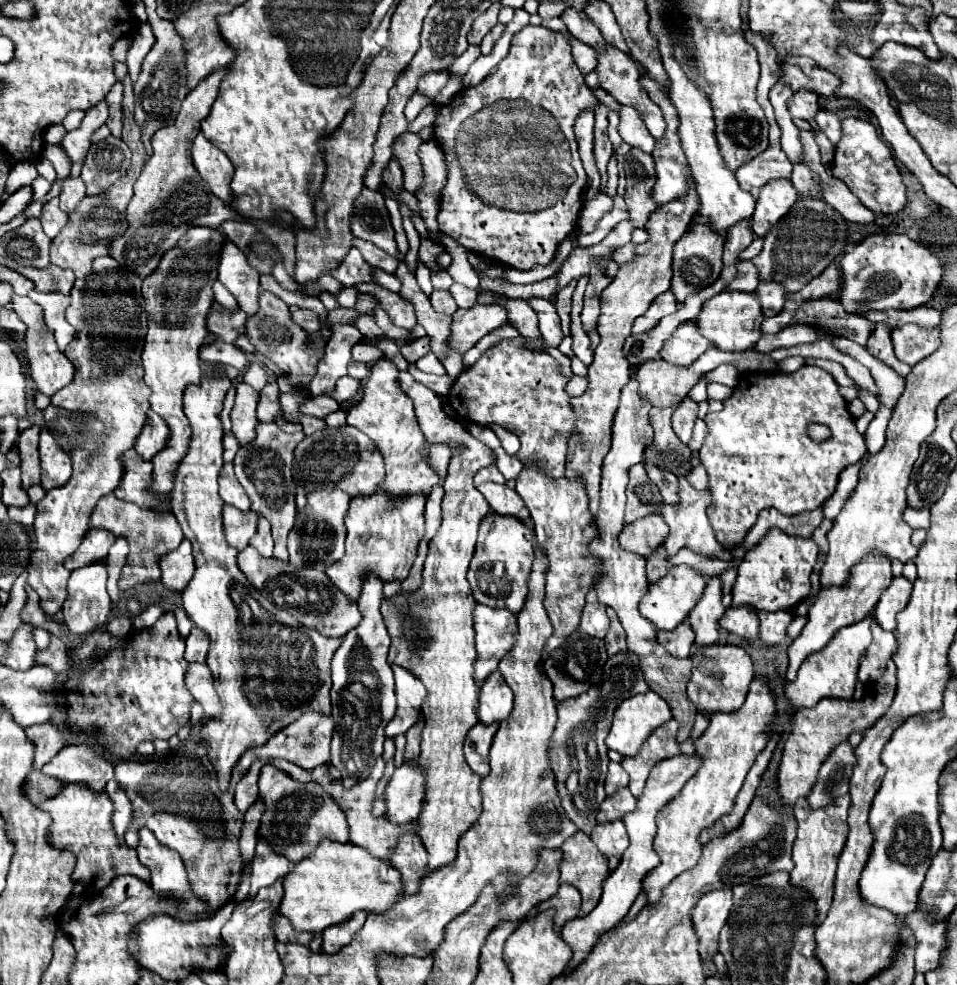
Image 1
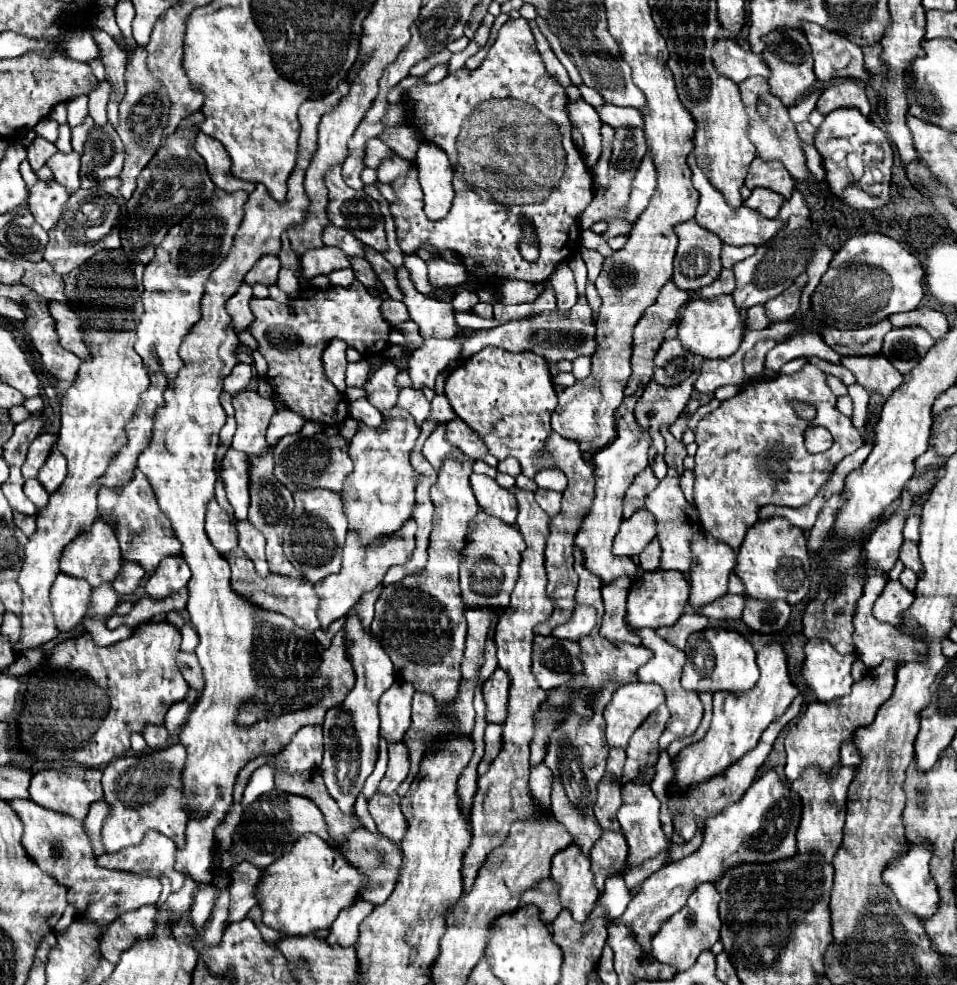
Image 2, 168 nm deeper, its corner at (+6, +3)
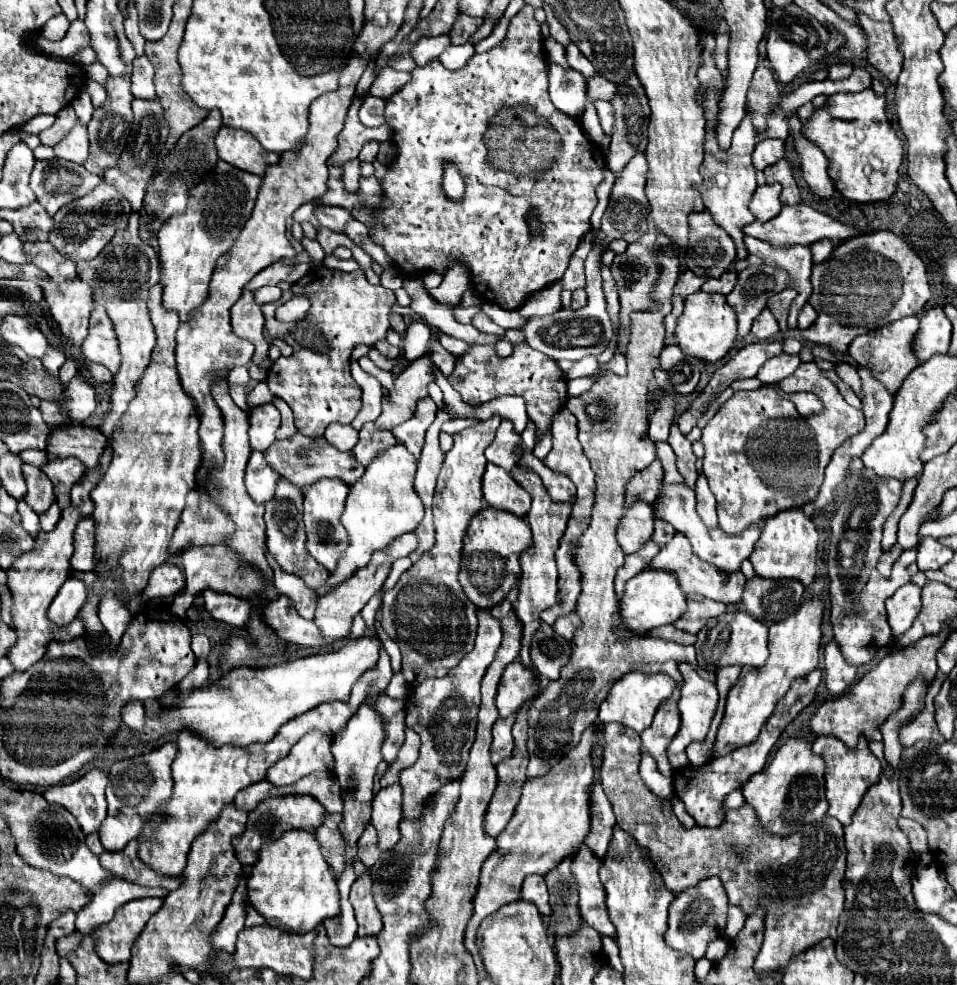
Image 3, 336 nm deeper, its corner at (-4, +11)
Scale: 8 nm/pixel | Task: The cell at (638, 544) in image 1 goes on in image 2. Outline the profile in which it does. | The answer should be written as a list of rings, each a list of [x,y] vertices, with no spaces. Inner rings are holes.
[[[637,510],[629,520],[621,522],[617,538],[613,542],[615,556],[637,556],[655,538],[655,522],[649,510]]]

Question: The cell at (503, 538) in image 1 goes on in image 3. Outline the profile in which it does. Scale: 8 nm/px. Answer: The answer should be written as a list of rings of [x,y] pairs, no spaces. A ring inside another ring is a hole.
[[[485,506],[469,522],[465,546],[463,546],[463,564],[459,572],[459,582],[467,598],[477,608],[497,606],[509,590],[519,582],[519,554],[531,546],[531,528],[525,518],[515,518],[507,510],[495,510]]]

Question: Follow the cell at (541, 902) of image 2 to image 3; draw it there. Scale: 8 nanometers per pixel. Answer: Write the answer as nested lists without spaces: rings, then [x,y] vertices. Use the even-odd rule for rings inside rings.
[[[537,874],[527,876],[525,882],[523,882],[523,888],[521,888],[521,898],[533,902],[543,916],[551,914],[549,892],[547,892],[547,884],[545,884],[543,876],[537,876]]]

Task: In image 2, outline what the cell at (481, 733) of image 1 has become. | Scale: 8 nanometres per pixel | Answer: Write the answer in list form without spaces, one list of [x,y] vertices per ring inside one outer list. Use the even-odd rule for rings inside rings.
[[[487,724],[485,730],[485,756],[479,762],[479,776],[489,770],[489,764],[501,750],[501,724]]]

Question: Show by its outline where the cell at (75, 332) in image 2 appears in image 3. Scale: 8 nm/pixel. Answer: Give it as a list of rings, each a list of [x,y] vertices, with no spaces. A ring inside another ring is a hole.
[[[95,306],[91,312],[91,322],[89,322],[89,334],[83,340],[83,354],[109,368],[109,372],[119,370],[119,348],[117,348],[117,338],[113,332],[113,324],[105,312],[103,306]]]

